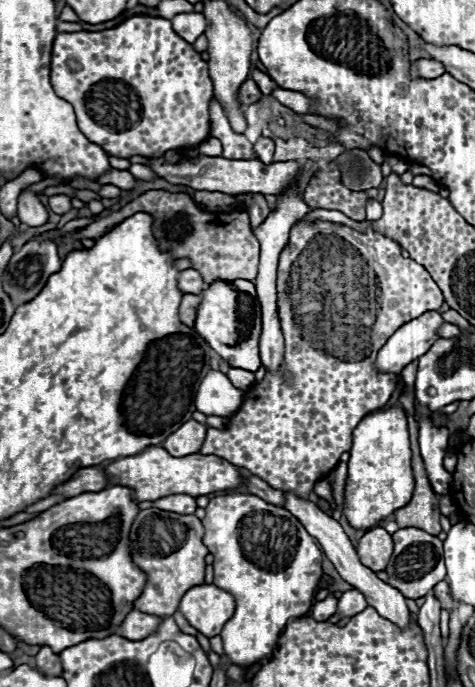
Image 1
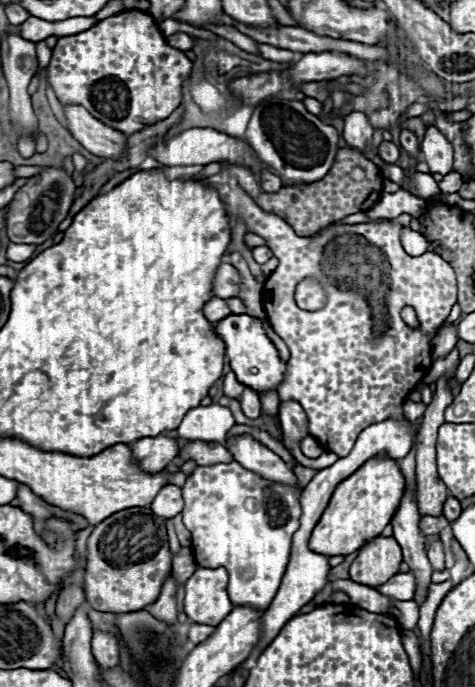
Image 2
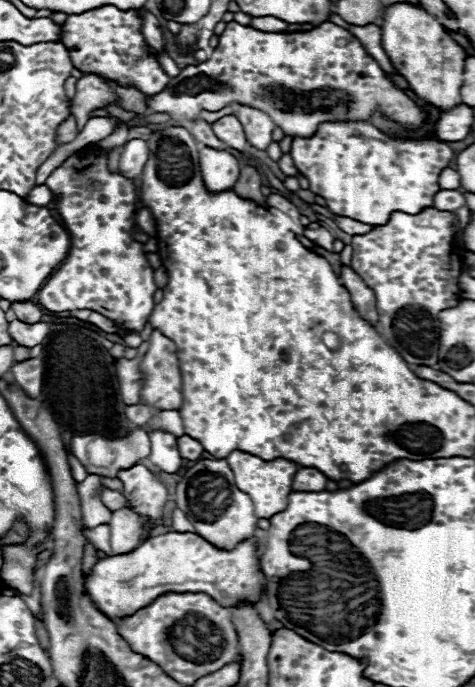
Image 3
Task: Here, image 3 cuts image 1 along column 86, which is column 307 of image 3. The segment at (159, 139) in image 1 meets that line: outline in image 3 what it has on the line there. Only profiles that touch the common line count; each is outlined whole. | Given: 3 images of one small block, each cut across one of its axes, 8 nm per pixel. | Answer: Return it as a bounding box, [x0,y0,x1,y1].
[146,22,430,138]

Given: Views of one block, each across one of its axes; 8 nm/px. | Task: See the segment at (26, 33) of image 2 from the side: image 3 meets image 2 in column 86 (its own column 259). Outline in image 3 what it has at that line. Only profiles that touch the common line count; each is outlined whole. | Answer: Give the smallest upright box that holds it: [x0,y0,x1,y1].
[250,16,288,32]

